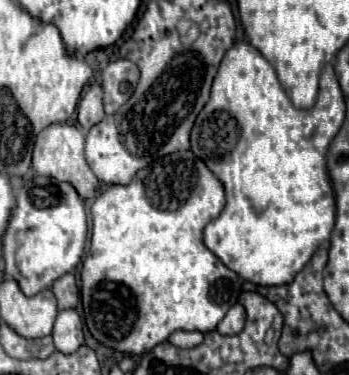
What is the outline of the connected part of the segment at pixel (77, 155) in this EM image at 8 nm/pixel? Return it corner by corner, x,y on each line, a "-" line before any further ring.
51,124
49,128
37,134
33,148
33,170
41,176
53,176
61,182
73,184
81,198
95,198
97,190
101,188
101,182
85,162
83,142
85,142
85,132
81,128
69,124

